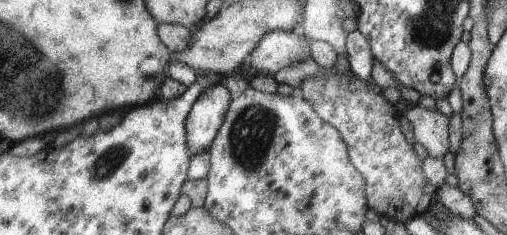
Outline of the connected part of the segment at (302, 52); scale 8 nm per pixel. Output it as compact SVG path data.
M299 29L268 33L251 52L251 66L260 74L273 77L283 68L308 60L312 42Z

